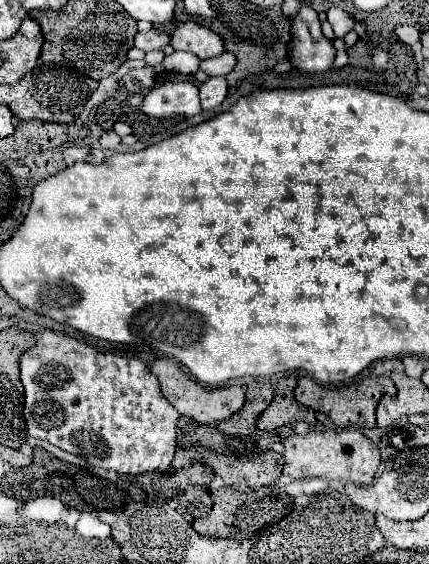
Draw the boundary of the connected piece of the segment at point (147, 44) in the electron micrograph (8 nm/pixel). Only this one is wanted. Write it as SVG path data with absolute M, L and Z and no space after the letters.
M154 27L146 33L138 33L134 39L134 45L142 51L158 51L158 49L166 47L168 43L170 43L170 37L164 31L154 29Z

